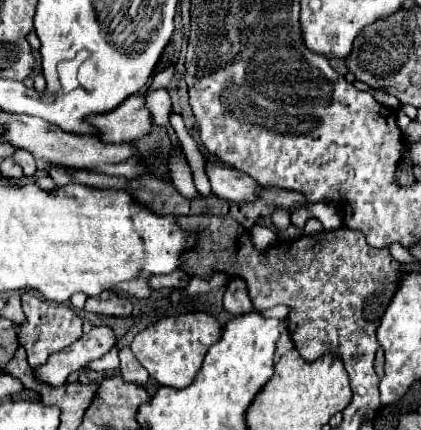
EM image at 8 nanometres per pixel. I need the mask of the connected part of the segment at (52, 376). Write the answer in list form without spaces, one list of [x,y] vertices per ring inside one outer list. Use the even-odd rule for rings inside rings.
[[[98,326],[76,340],[66,350],[52,354],[46,364],[36,368],[36,378],[50,386],[62,386],[70,372],[84,370],[92,360],[102,358],[116,346],[116,336],[112,328]]]

